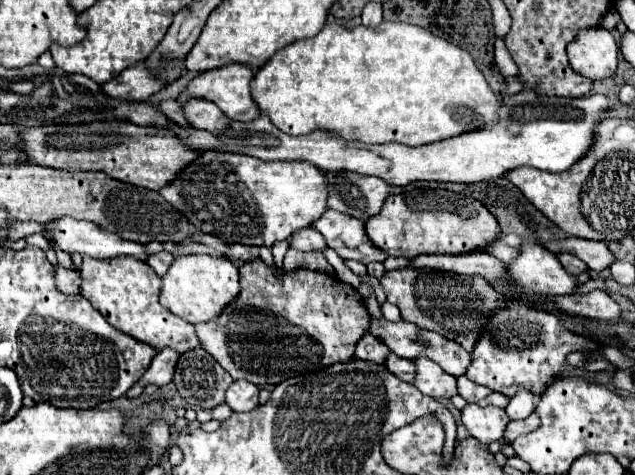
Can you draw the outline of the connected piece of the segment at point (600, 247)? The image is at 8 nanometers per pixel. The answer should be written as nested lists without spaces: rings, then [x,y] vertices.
[[[568,237],[568,239],[558,239],[558,241],[544,241],[542,247],[554,255],[562,255],[562,253],[576,255],[594,271],[602,271],[614,261],[614,255],[608,251],[608,245],[602,241]]]

